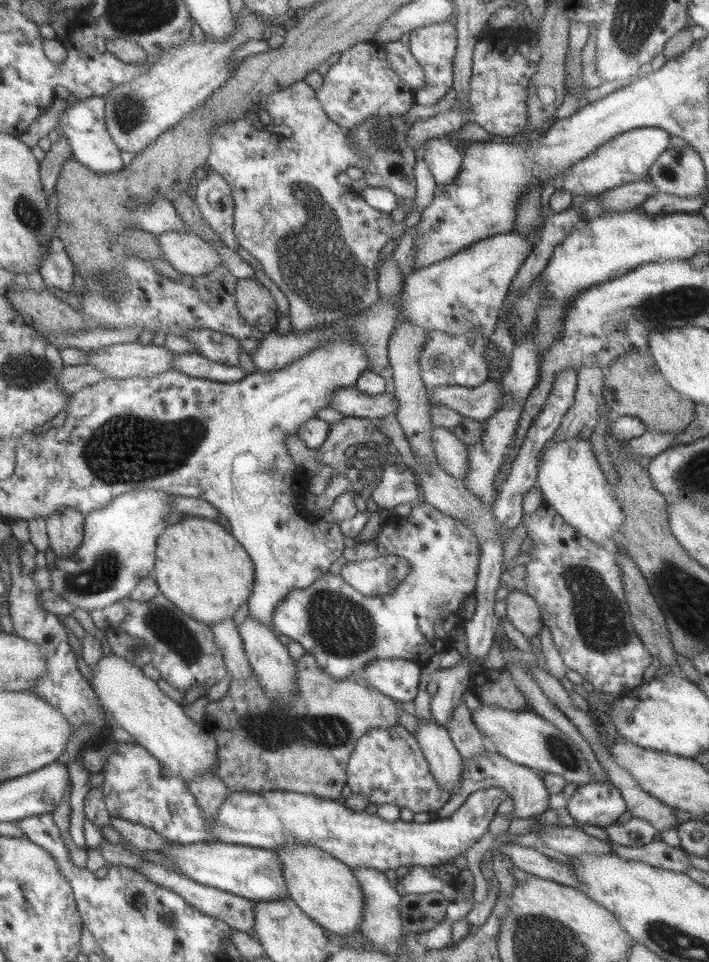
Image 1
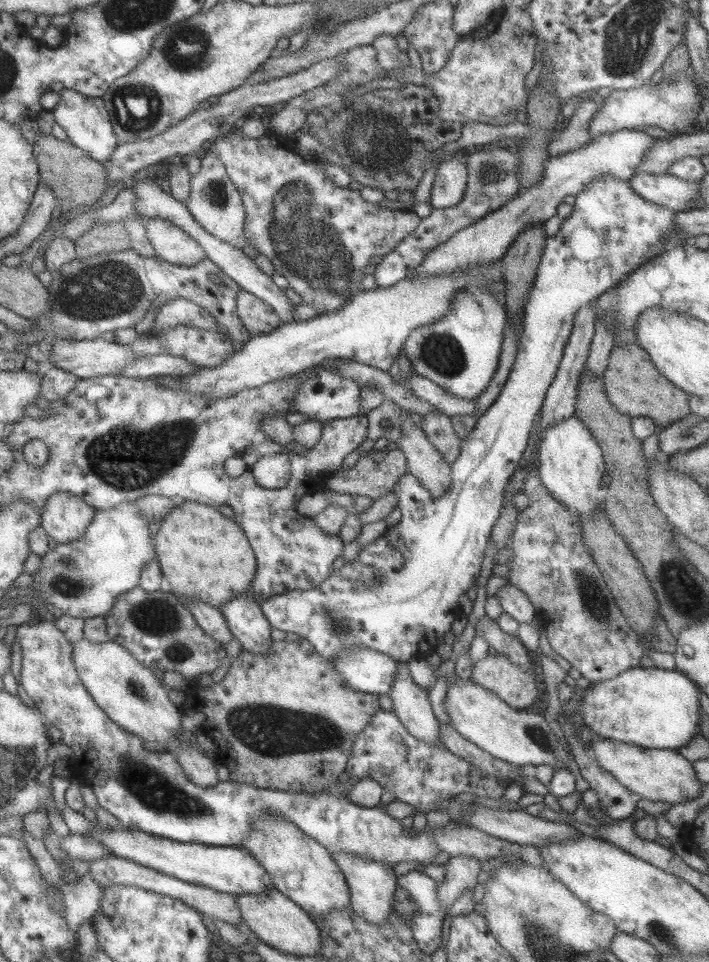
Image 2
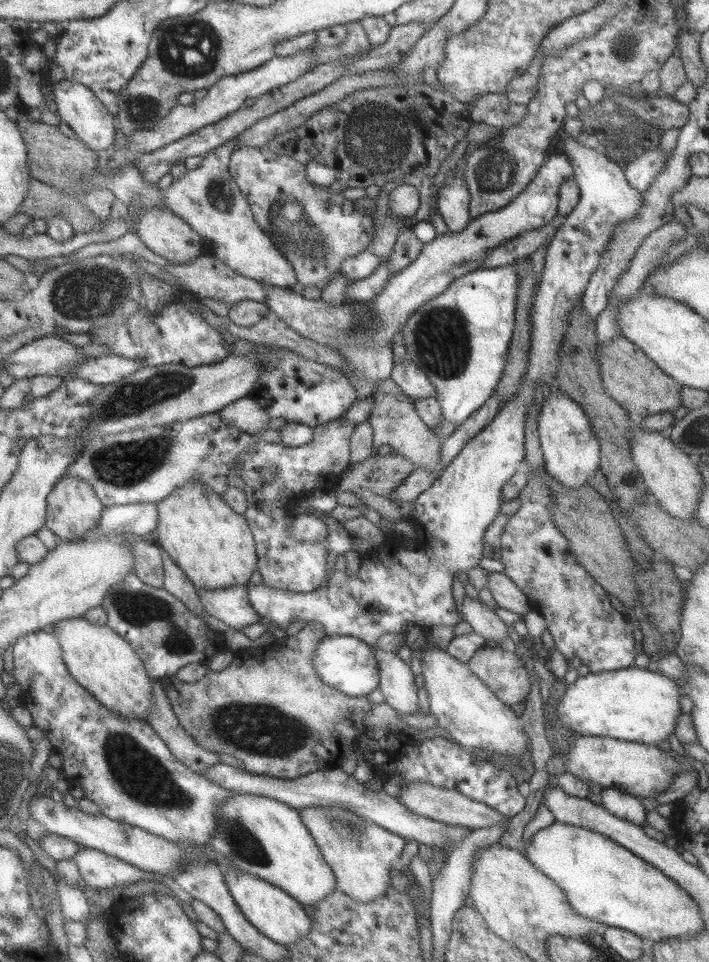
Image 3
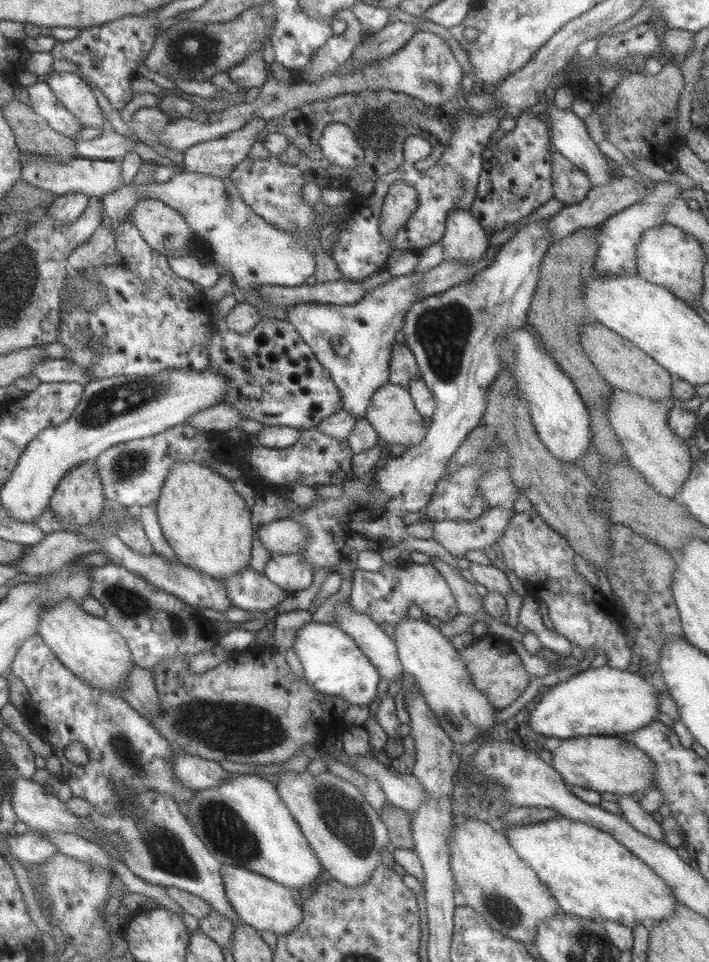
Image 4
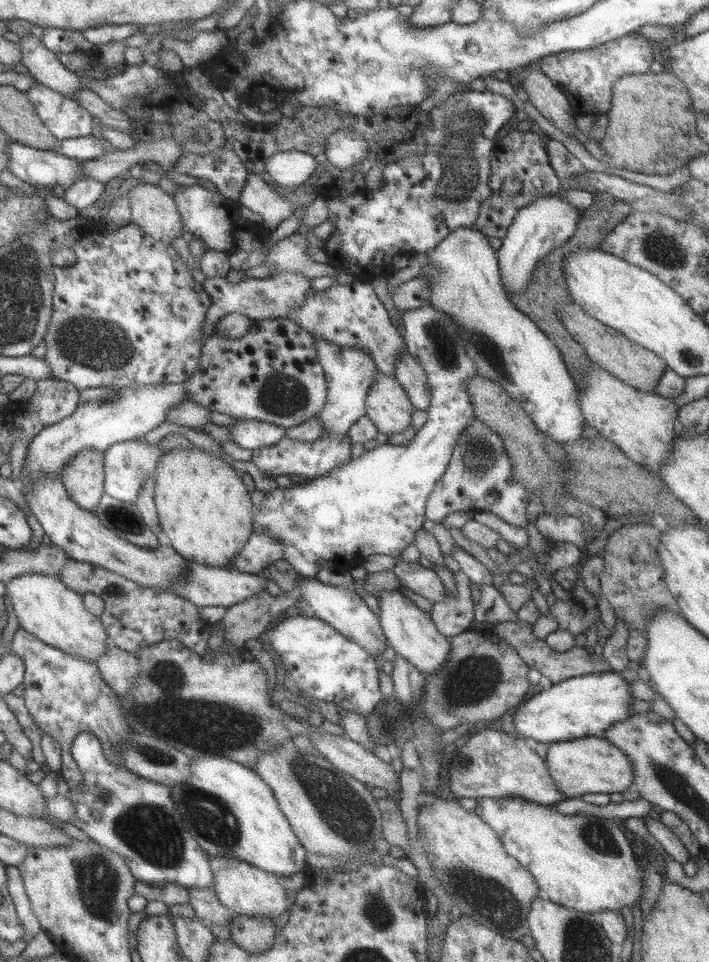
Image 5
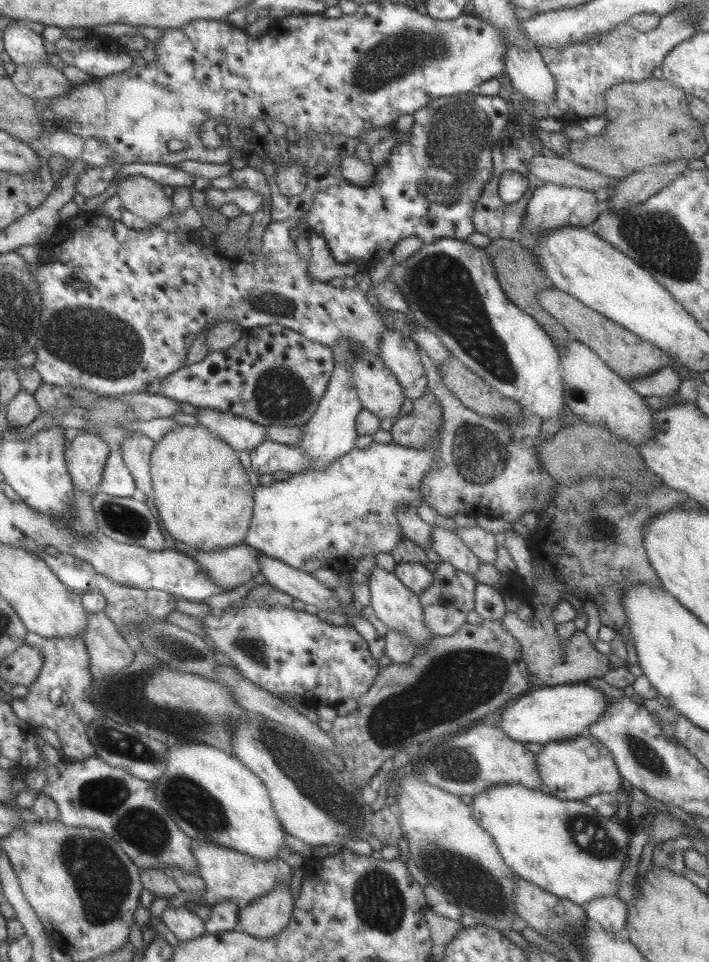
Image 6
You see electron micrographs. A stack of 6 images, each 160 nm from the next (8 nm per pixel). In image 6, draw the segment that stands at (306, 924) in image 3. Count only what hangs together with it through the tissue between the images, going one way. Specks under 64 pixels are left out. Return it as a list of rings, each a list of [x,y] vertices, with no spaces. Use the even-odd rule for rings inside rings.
[[[192,840],[190,851],[191,856],[197,862],[198,875],[203,879],[205,885],[201,902],[206,904],[217,904],[224,900],[235,903],[243,900],[243,902],[251,903],[273,890],[276,884],[289,885],[291,876],[293,876],[294,868],[283,860],[275,858],[271,861],[259,861],[236,850],[217,846],[212,842]]]

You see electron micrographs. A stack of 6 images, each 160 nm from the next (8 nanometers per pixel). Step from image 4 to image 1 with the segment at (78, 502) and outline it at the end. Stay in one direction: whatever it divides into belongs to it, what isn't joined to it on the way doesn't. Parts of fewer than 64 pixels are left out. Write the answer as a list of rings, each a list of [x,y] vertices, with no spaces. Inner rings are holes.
[[[66,508],[44,518],[48,546],[57,557],[69,556],[81,544],[83,517],[78,510]]]

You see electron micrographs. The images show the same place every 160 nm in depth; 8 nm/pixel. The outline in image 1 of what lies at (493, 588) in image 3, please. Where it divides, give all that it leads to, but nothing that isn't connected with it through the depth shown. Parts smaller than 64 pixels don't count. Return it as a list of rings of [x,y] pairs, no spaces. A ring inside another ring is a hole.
[[[509,591],[506,600],[506,617],[509,622],[527,639],[539,636],[542,618],[539,605],[527,593]]]

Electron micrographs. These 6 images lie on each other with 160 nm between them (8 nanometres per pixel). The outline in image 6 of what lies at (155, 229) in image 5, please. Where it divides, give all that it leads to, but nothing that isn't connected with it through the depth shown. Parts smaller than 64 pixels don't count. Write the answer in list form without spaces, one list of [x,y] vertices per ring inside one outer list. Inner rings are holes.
[[[132,174],[118,180],[116,194],[121,209],[158,226],[158,222],[172,212],[171,197],[166,196],[160,184],[154,180]]]

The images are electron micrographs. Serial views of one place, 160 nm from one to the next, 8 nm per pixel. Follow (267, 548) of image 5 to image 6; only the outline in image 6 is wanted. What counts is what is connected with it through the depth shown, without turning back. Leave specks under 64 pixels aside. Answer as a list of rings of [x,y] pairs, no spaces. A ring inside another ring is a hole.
[[[170,541],[170,545],[192,556],[216,585],[224,590],[232,590],[235,586],[252,582],[252,578],[260,572],[258,558],[263,552],[249,546],[245,541],[210,552],[193,550],[179,541]]]

